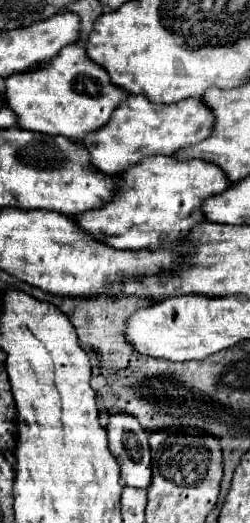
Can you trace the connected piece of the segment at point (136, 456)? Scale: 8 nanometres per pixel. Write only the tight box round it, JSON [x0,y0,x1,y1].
[107,415,151,489]

